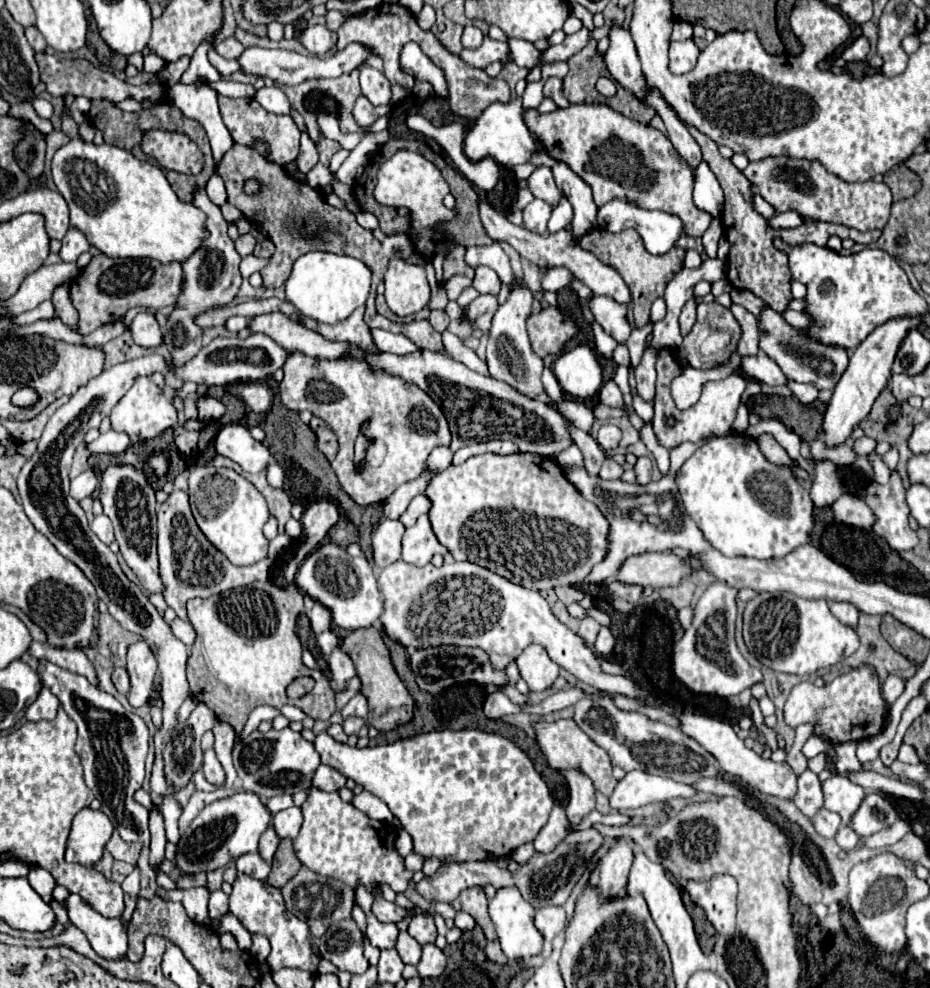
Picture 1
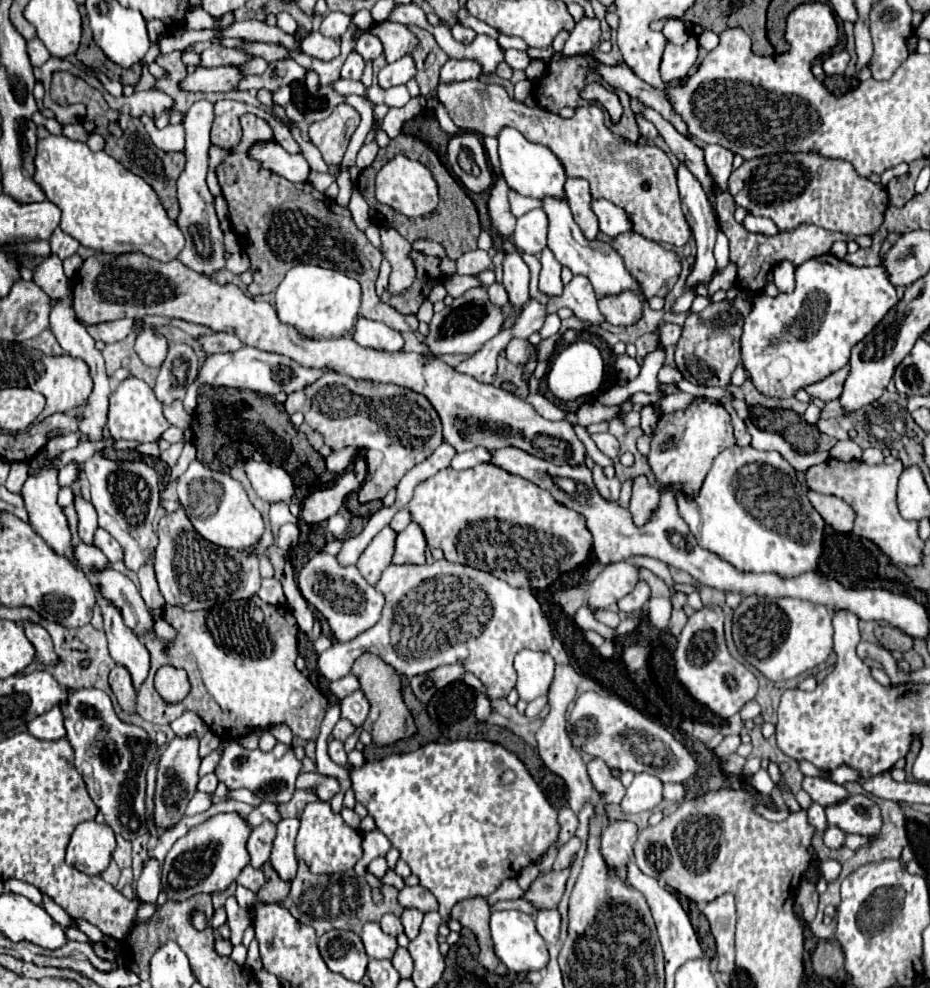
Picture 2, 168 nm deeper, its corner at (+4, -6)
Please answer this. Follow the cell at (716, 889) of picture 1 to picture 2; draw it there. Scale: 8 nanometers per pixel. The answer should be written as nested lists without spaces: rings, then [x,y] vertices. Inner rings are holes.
[[[724,894],[718,900],[710,902],[704,908],[704,916],[710,922],[712,934],[716,938],[716,948],[718,948],[718,970],[720,972],[734,972],[734,926],[736,926],[736,906],[734,906],[734,896]]]

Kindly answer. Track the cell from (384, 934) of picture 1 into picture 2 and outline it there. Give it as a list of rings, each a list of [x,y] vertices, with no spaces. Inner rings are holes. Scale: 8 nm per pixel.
[[[366,922],[360,938],[366,946],[368,958],[388,958],[390,960],[398,948],[396,938],[384,934],[378,922]]]

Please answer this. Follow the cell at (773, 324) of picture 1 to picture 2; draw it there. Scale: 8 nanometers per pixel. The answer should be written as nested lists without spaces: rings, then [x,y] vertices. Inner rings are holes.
[[[844,366],[844,368],[840,368],[838,372],[834,372],[832,376],[828,376],[826,380],[820,380],[820,382],[808,386],[806,392],[808,392],[810,396],[818,396],[818,398],[824,400],[824,402],[834,400],[834,398],[840,398],[842,386],[844,386],[844,380],[846,380],[848,372],[850,372],[850,366]]]

